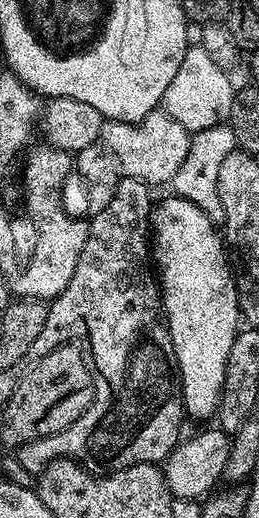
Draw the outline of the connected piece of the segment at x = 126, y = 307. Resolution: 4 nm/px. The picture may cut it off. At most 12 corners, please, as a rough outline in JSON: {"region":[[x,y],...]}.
{"region":[[122,175],[28,354],[87,350],[94,474],[182,439],[151,267],[150,185]]}

